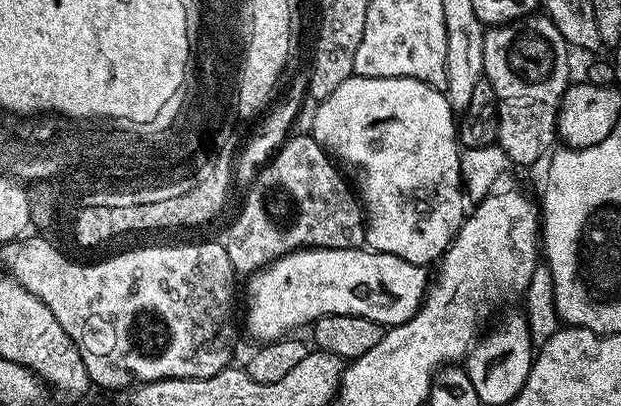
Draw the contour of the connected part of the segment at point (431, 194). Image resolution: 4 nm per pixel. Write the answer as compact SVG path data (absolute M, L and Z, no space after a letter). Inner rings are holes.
M352 74L348 80L341 82L341 86L337 86L337 90L333 90L333 94L329 94L329 98L319 101L310 135L314 136L323 149L334 157L340 165L348 164L351 167L352 177L350 176L350 179L353 181L354 187L361 197L367 230L365 244L370 251L393 254L405 262L413 262L414 264L424 266L434 265L442 257L447 247L450 246L451 241L455 239L455 235L459 232L459 227L461 227L465 219L465 208L463 212L465 193L459 176L461 145L457 139L457 116L456 113L451 111L451 104L440 89L431 88L427 85L426 80L414 80L413 78L369 78L368 76Z

